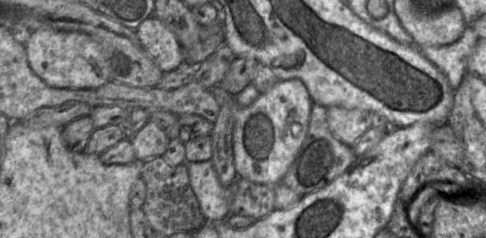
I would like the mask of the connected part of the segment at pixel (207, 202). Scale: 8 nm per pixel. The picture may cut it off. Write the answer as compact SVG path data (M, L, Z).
M211 159L185 163L190 186L203 216L208 222L225 221L231 215L232 187L224 187L220 183Z

